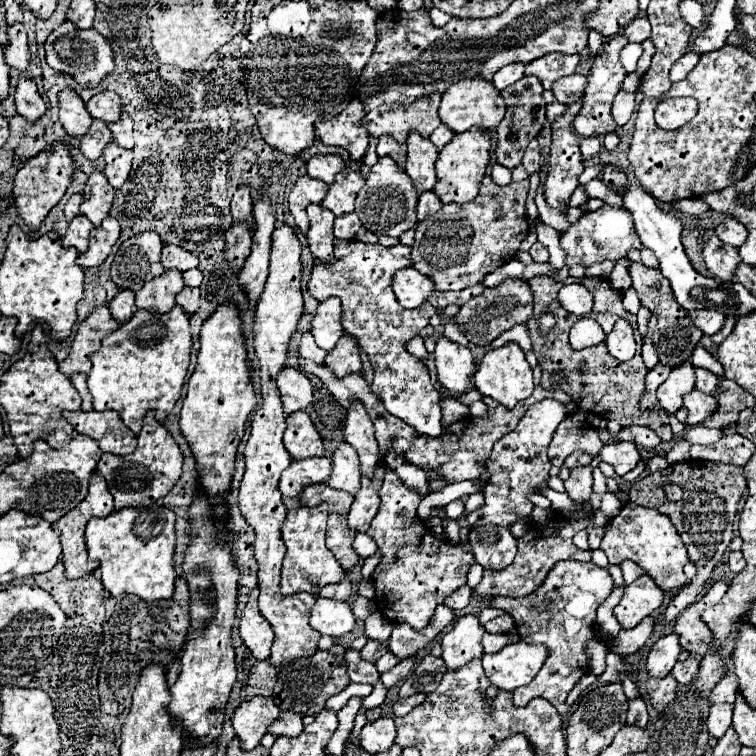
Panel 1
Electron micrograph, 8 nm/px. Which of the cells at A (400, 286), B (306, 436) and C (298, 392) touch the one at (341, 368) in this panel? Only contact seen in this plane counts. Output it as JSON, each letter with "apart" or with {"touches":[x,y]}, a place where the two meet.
{"A":"apart","B":"apart","C":"apart"}

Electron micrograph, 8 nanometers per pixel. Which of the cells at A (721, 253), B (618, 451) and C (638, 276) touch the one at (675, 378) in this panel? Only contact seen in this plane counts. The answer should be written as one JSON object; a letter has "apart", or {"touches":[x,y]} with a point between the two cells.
{"A":"apart","B":"apart","C":{"touches":[681,363]}}

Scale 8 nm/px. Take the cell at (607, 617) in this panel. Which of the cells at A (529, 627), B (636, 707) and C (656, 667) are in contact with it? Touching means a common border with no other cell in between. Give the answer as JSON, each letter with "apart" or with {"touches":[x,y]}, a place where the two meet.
{"A":{"touches":[596,611]},"B":"apart","C":"apart"}

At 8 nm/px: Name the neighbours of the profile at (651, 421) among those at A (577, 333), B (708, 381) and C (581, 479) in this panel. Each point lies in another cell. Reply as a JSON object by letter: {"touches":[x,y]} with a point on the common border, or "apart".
{"A":{"touches":[579,349]},"B":"apart","C":"apart"}

